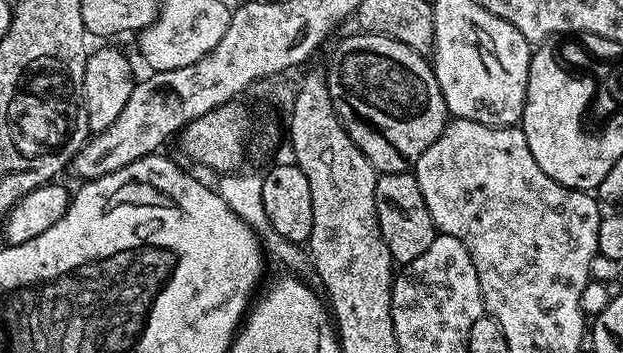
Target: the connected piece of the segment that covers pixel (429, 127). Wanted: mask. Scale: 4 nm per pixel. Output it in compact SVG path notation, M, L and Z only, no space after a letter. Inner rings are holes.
M356 31L356 36L347 36L331 52L331 61L325 67L327 89L339 121L345 126L349 138L369 158L376 173L411 172L417 158L437 142L449 123L449 113L441 86L435 77L434 67L422 52L415 52L405 42L397 42L388 36L372 32Z

